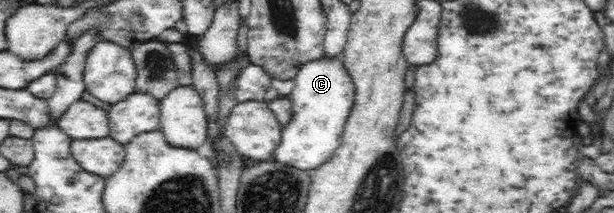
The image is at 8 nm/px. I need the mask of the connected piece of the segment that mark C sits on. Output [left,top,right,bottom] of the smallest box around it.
[271,56,355,172]

